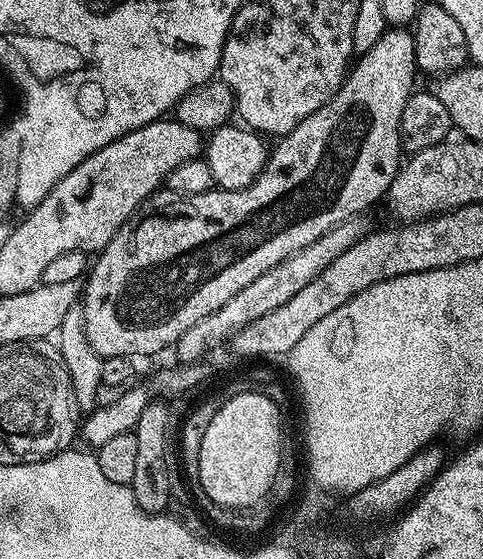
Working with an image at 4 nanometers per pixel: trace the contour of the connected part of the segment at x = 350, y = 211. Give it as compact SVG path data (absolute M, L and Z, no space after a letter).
M389 28L379 41L365 54L360 55L352 63L351 69L346 73L345 83L335 92L335 96L323 108L307 116L291 133L284 135L276 147L272 147L269 161L261 170L261 175L247 188L238 190L222 190L214 188L202 194L174 194L172 192L158 192L144 202L119 228L116 236L96 255L91 269L83 282L83 309L85 311L85 331L87 340L94 352L100 358L111 356L127 356L136 359L137 354L157 354L160 350L176 347L179 336L191 328L191 324L199 324L203 316L211 316L211 312L219 312L231 296L237 295L251 280L263 276L267 268L275 268L287 256L299 252L299 248L307 248L311 240L319 240L323 232L335 228L343 220L352 218L365 212L368 206L373 206L377 201L386 197L389 185L393 182L398 170L403 165L403 151L401 148L401 117L405 114L407 100L415 93L413 77L418 77L417 61L415 60L415 40L412 33L405 28Z

